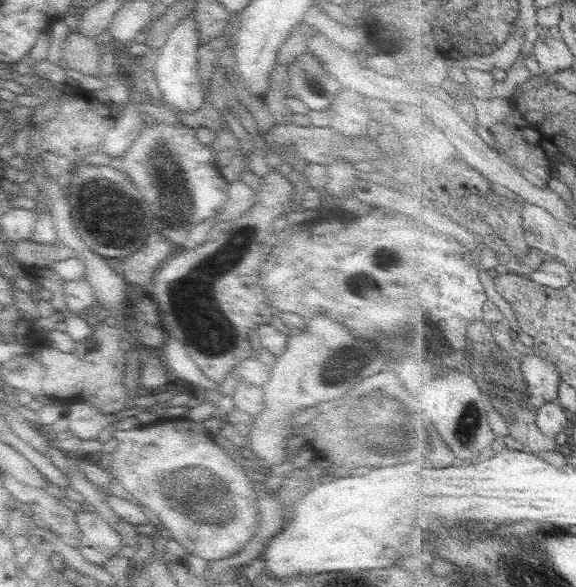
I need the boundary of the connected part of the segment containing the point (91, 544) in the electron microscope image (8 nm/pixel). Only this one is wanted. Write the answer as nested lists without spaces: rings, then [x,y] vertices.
[[[77,512],[77,522],[80,528],[81,543],[79,551],[83,558],[94,567],[103,565],[120,554],[123,549],[123,539],[112,526],[100,517],[97,512]]]

